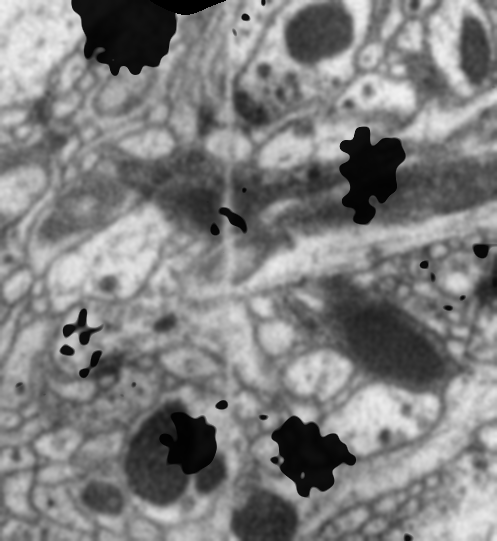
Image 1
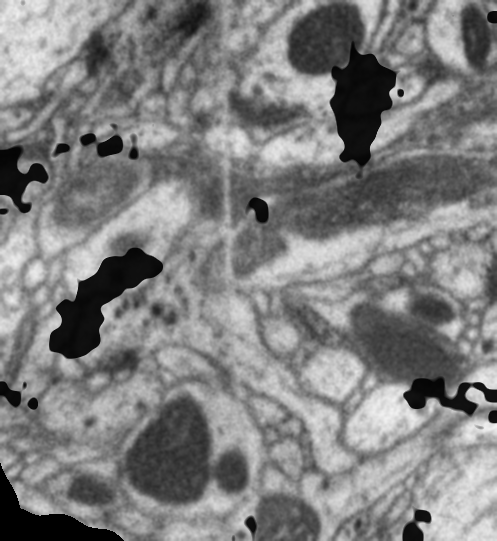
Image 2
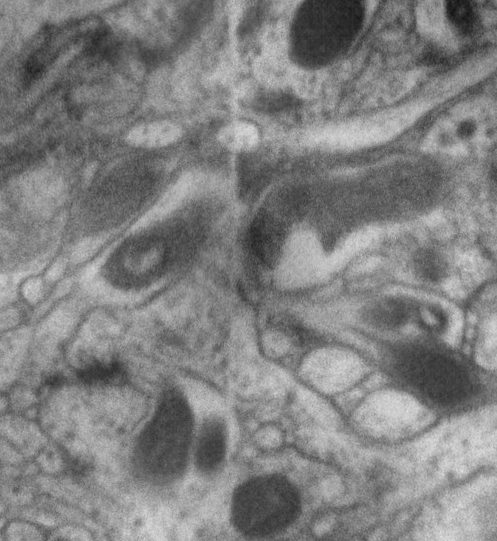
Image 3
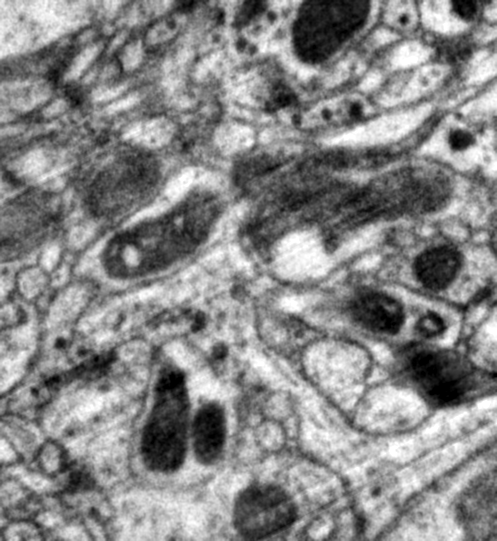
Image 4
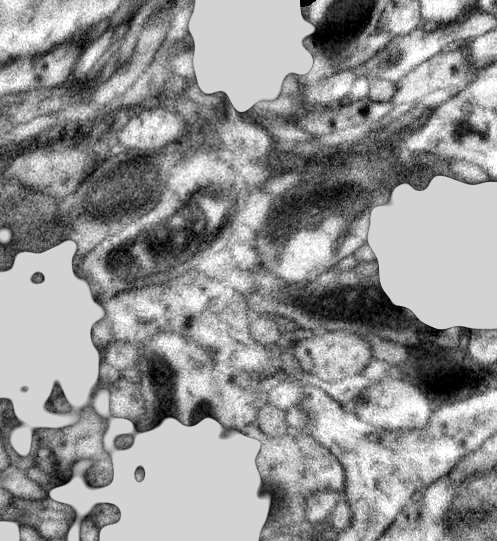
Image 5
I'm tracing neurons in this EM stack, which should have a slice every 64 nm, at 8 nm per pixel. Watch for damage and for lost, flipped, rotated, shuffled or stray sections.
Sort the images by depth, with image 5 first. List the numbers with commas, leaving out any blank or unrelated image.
5, 4, 3, 2, 1

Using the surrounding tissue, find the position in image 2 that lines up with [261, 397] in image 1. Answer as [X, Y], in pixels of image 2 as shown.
[274, 404]

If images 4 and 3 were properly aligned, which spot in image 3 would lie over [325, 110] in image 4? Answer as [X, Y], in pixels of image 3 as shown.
[324, 109]

